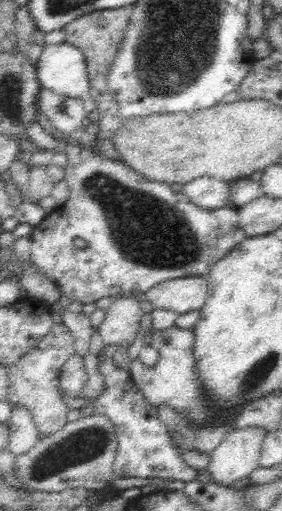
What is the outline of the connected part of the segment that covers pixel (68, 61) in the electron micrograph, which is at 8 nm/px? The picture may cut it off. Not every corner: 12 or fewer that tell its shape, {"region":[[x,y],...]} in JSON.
{"region":[[45,44],[35,64],[41,88],[89,94],[85,55]]}

